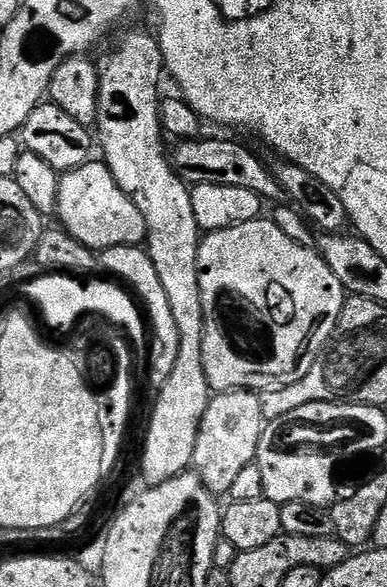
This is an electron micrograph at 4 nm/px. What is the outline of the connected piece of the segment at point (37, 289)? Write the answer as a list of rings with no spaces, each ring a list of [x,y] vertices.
[[[43,274],[38,280],[30,280],[24,285],[25,296],[31,303],[37,304],[45,324],[69,324],[69,320],[73,320],[77,312],[85,312],[85,308],[97,308],[97,312],[109,312],[113,320],[121,320],[121,324],[128,324],[125,332],[130,337],[139,335],[140,324],[143,324],[143,312],[135,303],[134,297],[124,287],[108,279],[92,280],[82,282],[69,274]]]

